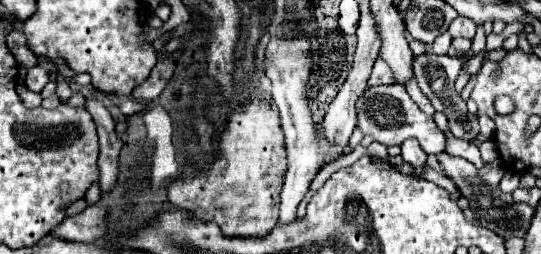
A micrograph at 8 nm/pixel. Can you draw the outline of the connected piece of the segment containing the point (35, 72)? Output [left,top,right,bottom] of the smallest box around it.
[25,65,49,93]

